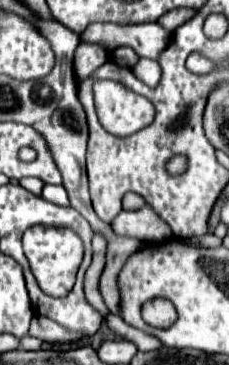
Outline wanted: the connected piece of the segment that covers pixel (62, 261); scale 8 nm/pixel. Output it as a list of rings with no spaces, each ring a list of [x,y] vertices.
[[[34,225],[24,233],[22,245],[38,285],[52,297],[64,297],[74,287],[76,271],[82,263],[82,239],[66,227],[56,229],[46,225]]]

